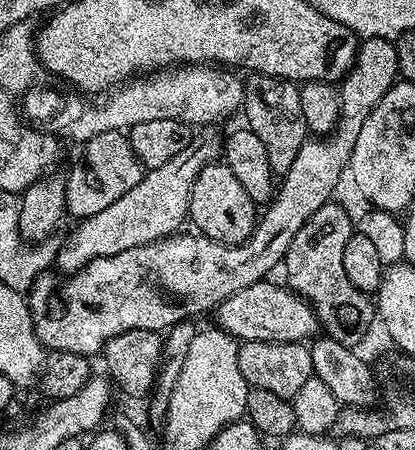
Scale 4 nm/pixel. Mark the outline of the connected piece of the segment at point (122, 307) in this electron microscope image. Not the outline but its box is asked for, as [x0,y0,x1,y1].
[28,38,399,356]

